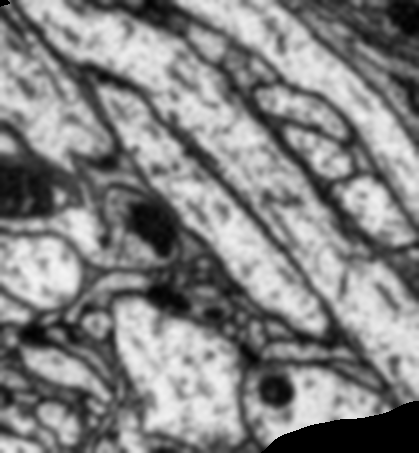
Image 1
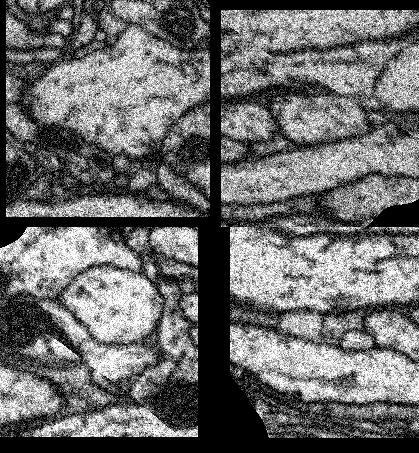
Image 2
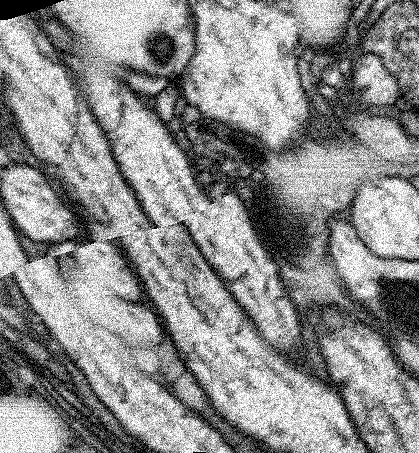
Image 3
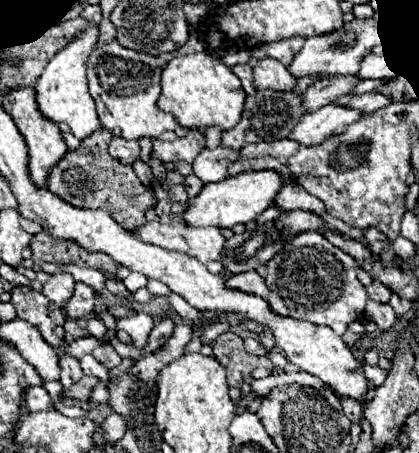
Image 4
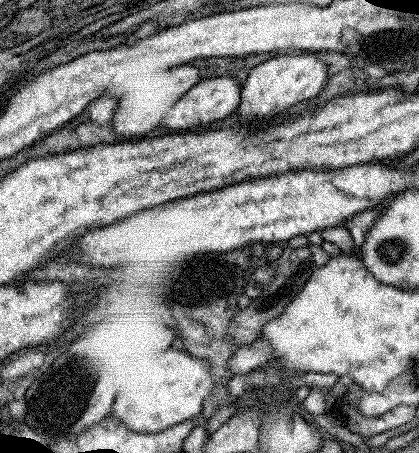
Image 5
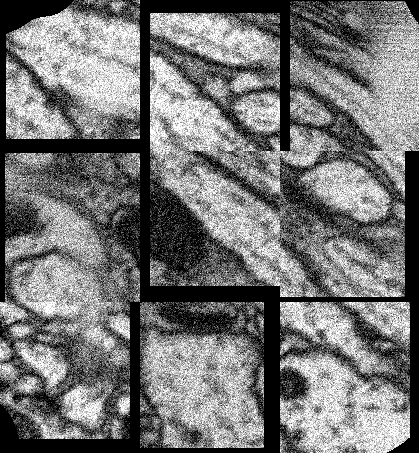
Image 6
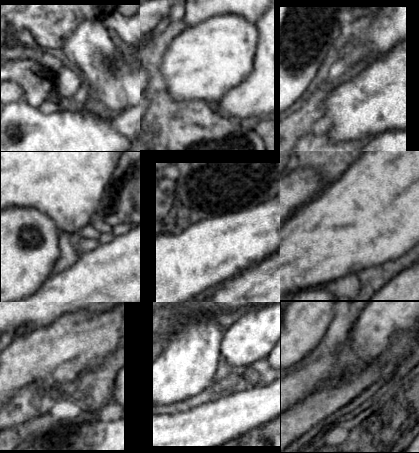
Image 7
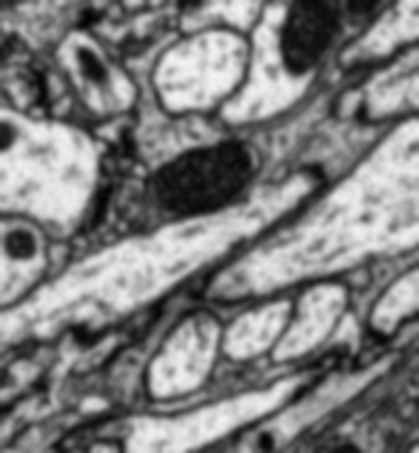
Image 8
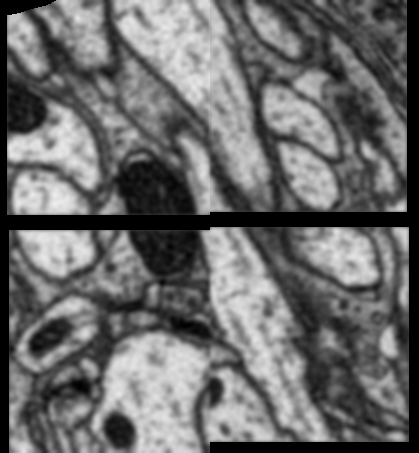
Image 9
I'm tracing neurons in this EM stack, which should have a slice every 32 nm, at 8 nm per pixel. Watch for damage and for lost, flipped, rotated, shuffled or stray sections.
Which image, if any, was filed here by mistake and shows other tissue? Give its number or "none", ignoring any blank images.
4

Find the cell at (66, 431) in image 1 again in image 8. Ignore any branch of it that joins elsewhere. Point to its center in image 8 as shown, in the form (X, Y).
(103, 87)

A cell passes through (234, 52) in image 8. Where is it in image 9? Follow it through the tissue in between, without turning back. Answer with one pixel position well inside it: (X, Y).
(58, 237)

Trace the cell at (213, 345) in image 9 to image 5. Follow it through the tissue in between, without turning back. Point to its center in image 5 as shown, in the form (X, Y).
(358, 224)

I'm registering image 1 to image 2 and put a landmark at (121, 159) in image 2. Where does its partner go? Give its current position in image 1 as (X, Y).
(228, 330)

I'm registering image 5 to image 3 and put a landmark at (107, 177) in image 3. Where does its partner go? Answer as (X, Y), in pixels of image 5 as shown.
(288, 159)

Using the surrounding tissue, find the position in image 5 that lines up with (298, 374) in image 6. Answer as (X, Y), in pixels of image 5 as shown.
(386, 240)

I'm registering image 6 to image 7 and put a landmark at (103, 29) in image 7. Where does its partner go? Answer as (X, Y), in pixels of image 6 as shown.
(64, 398)

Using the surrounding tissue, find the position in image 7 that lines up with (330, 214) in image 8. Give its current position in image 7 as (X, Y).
(319, 221)

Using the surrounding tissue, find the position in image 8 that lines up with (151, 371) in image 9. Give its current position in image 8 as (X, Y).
(56, 169)

